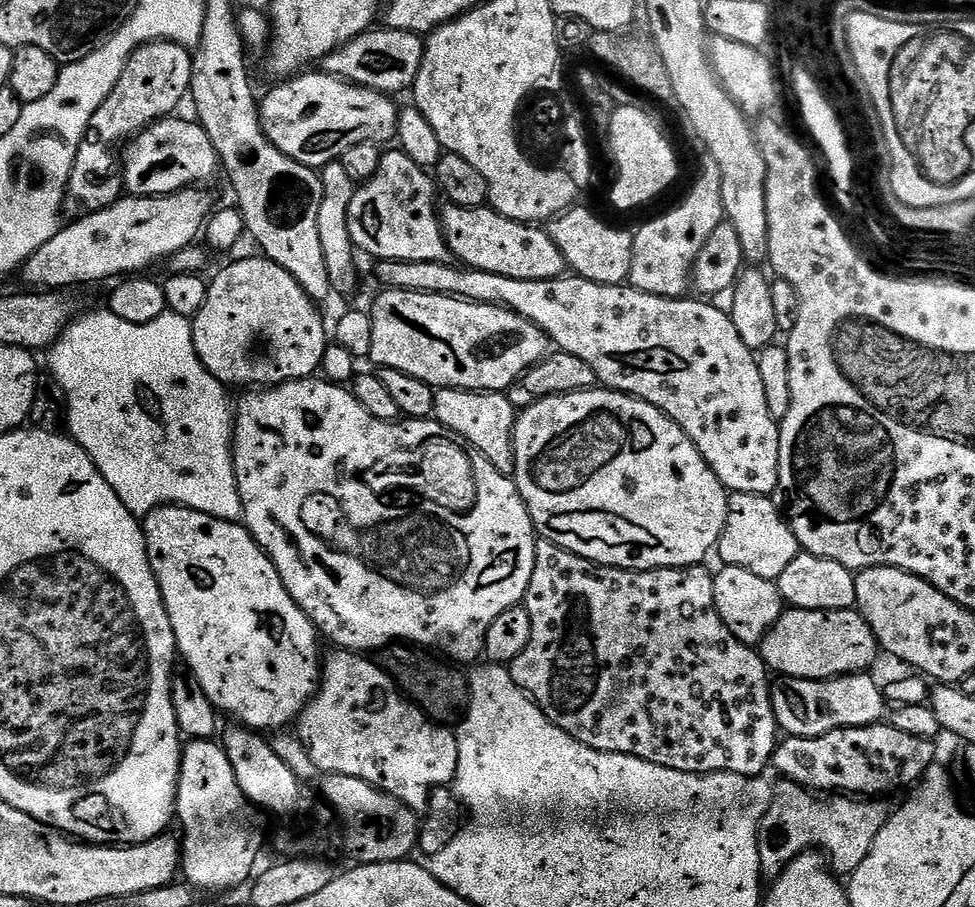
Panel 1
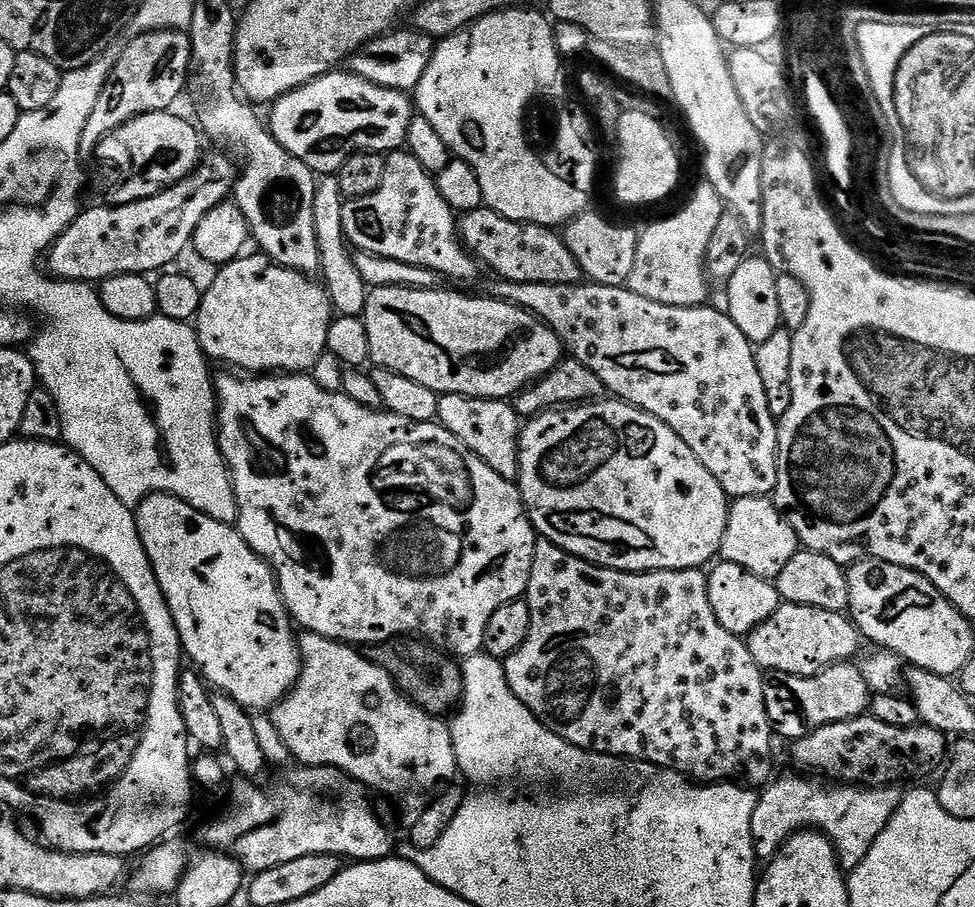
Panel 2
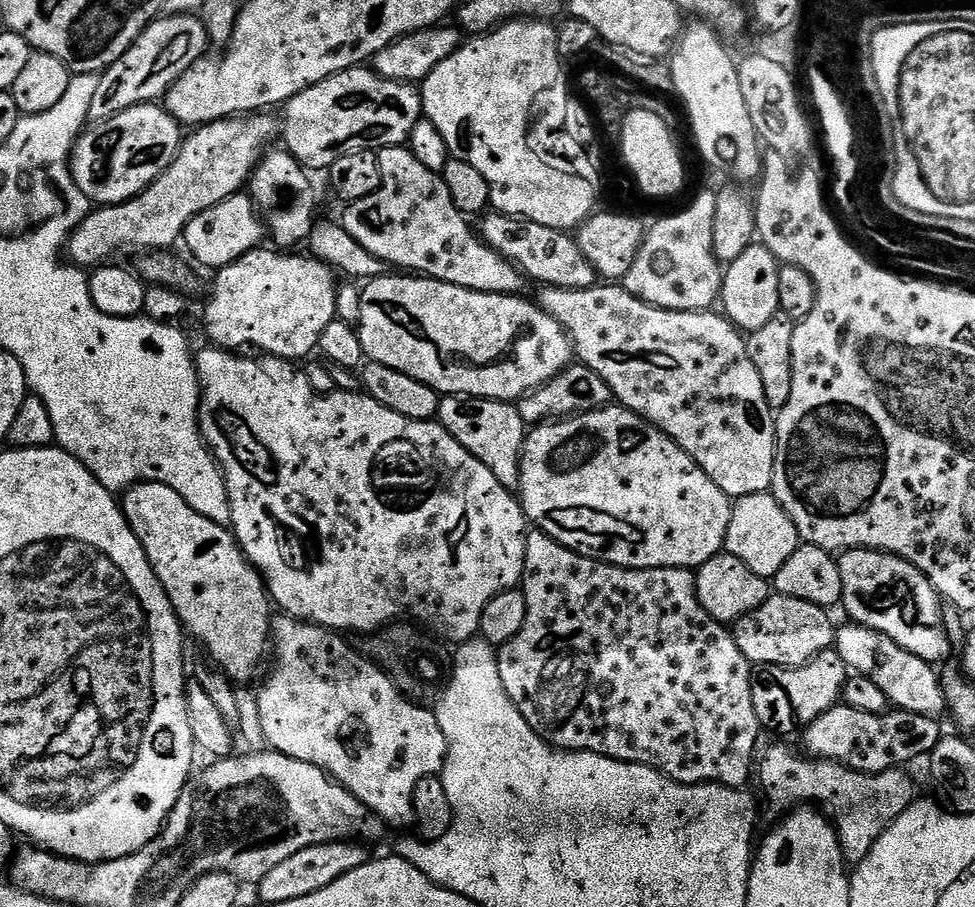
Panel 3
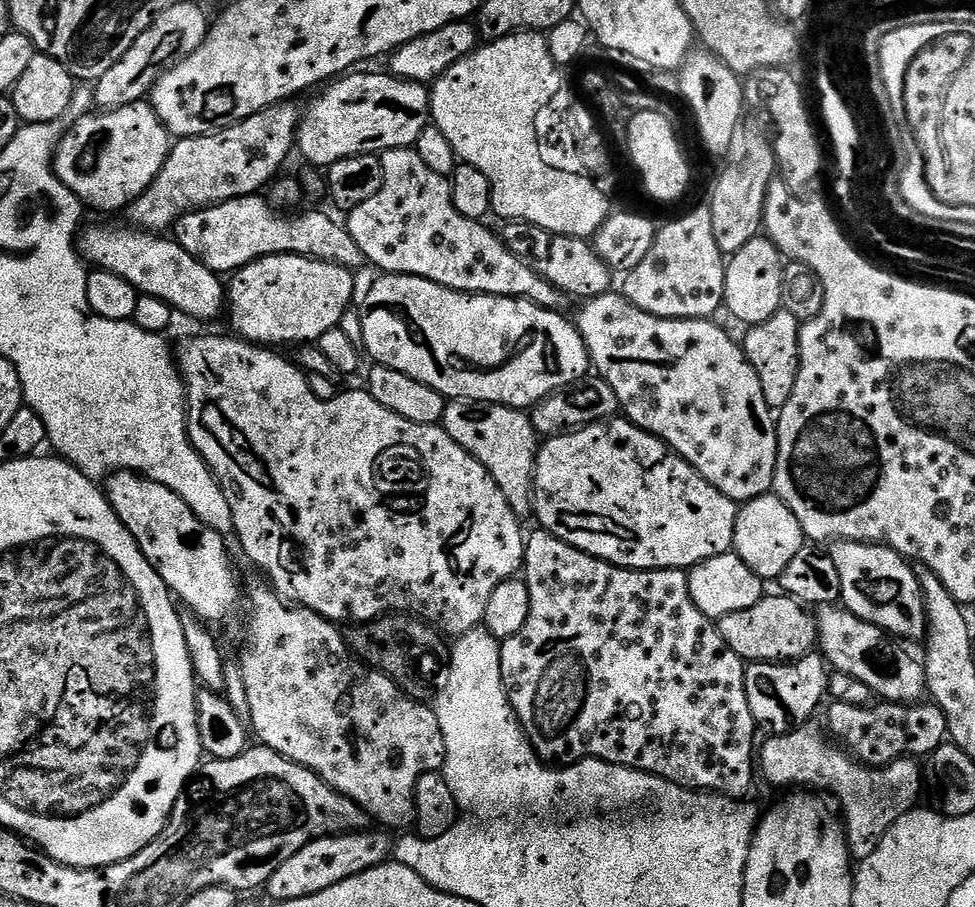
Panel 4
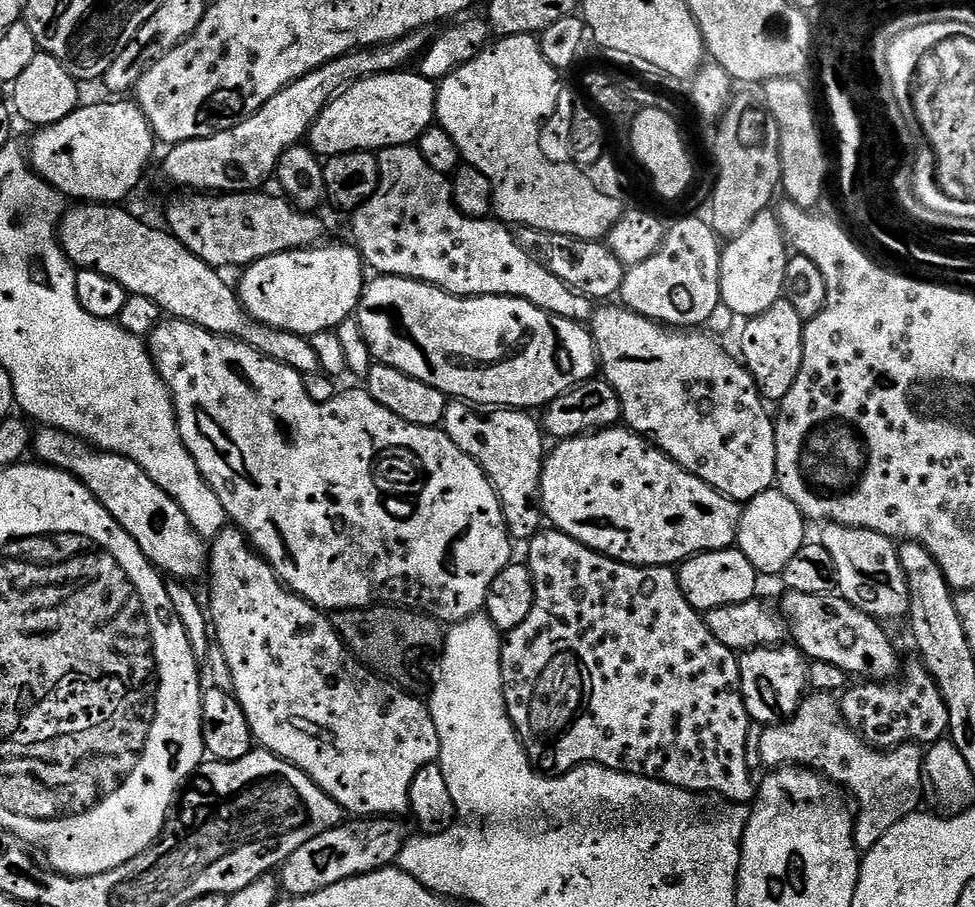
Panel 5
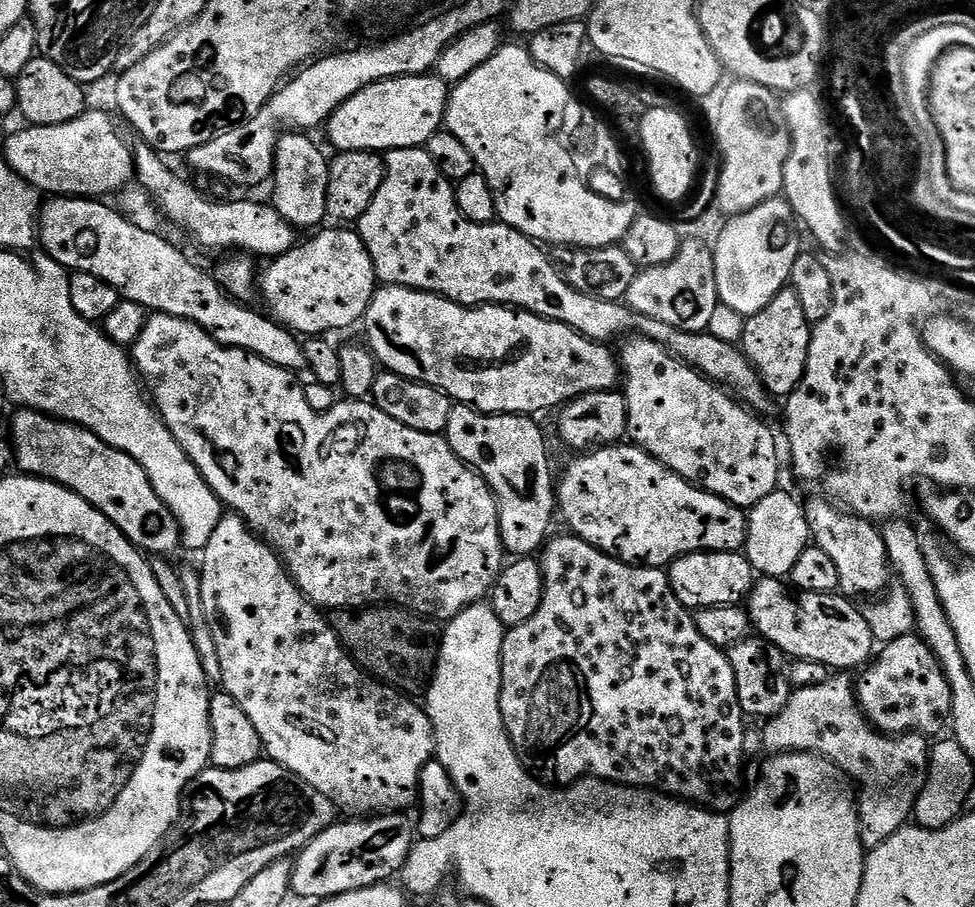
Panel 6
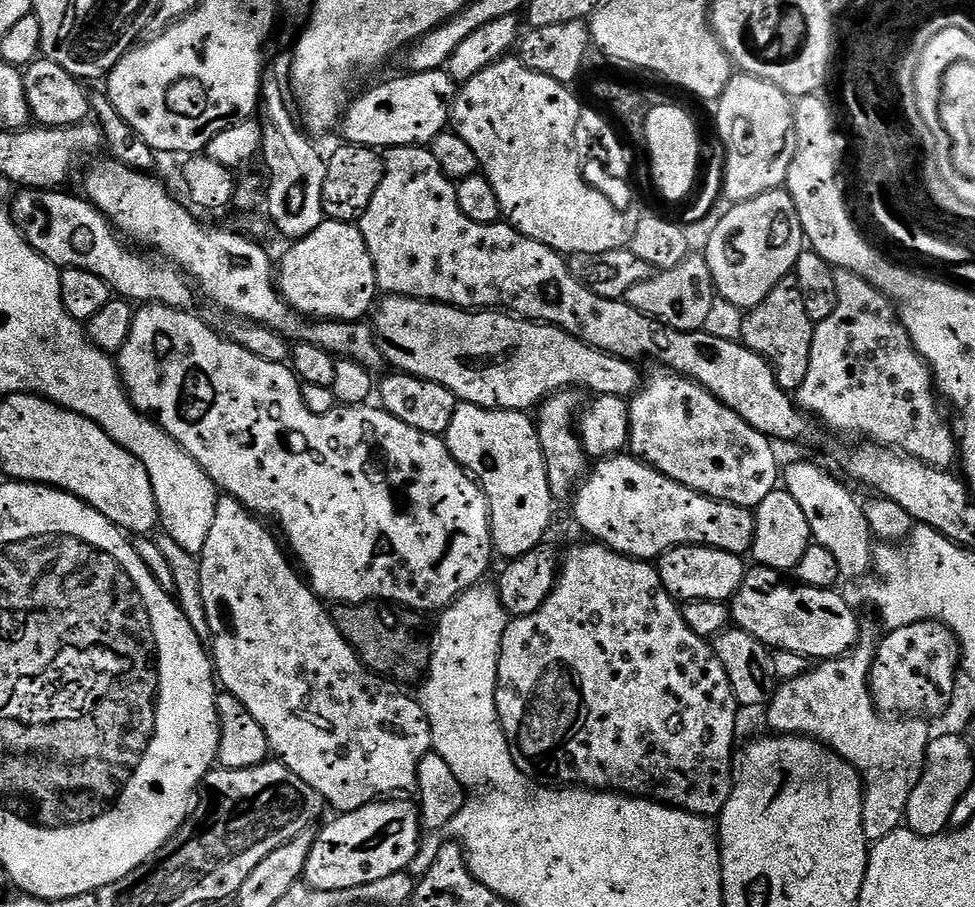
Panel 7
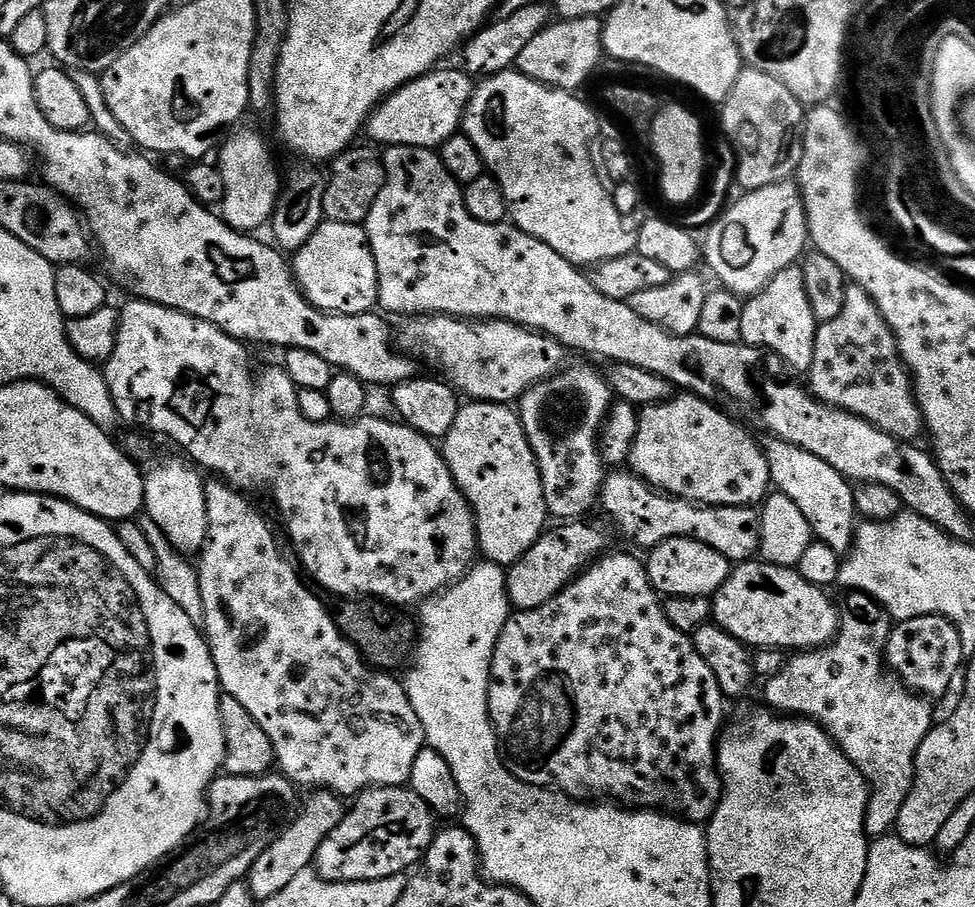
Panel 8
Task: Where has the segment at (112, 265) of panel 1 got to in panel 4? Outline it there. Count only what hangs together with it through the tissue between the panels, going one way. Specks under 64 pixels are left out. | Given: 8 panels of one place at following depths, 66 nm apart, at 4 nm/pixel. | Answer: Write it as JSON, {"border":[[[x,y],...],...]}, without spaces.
{"border":[[[295,103],[269,104],[258,114],[239,120],[229,128],[208,132],[204,136],[186,136],[177,139],[171,145],[166,162],[154,178],[152,185],[138,199],[132,201],[130,213],[132,212],[133,221],[131,220],[131,223],[137,229],[160,234],[171,229],[187,212],[196,212],[199,208],[211,208],[214,204],[221,204],[234,198],[263,193],[281,175],[280,167],[283,166],[284,159],[294,152],[296,130],[300,126],[302,112],[292,104]]]}

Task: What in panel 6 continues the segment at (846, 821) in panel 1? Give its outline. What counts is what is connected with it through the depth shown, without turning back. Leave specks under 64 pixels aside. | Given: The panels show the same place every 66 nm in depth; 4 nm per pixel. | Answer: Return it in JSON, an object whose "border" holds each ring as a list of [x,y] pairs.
{"border":[[[832,674],[828,680],[817,685],[796,688],[788,697],[786,706],[777,716],[771,717],[764,728],[764,744],[772,754],[781,752],[812,752],[815,756],[825,756],[832,760],[848,775],[848,779],[858,789],[858,807],[860,810],[860,837],[865,849],[877,848],[890,834],[909,823],[916,804],[916,797],[926,782],[928,761],[930,759],[930,744],[920,734],[885,734],[872,727],[860,709],[856,699],[853,681],[847,680],[847,675]]]}

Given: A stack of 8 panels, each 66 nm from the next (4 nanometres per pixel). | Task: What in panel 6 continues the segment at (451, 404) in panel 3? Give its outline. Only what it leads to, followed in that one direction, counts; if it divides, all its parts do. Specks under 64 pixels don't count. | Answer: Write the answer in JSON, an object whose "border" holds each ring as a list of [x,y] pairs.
{"border":[[[456,404],[450,410],[450,422],[446,429],[446,439],[454,454],[458,454],[458,458],[462,458],[469,468],[479,472],[492,491],[498,506],[500,543],[504,545],[505,553],[516,558],[528,558],[543,549],[550,536],[548,527],[552,524],[552,515],[555,517],[558,512],[554,472],[552,476],[552,468],[548,465],[548,444],[544,441],[543,430],[532,420],[535,419],[528,414],[505,416],[480,412],[466,404]]]}

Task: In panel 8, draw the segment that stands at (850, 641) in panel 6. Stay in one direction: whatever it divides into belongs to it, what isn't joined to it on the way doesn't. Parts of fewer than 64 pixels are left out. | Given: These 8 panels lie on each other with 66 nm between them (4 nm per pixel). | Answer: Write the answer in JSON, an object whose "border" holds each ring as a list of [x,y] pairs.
{"border":[[[763,560],[741,561],[711,597],[711,619],[726,634],[755,649],[811,650],[829,644],[839,628],[839,609],[821,588],[806,582],[796,568],[780,567]]]}

